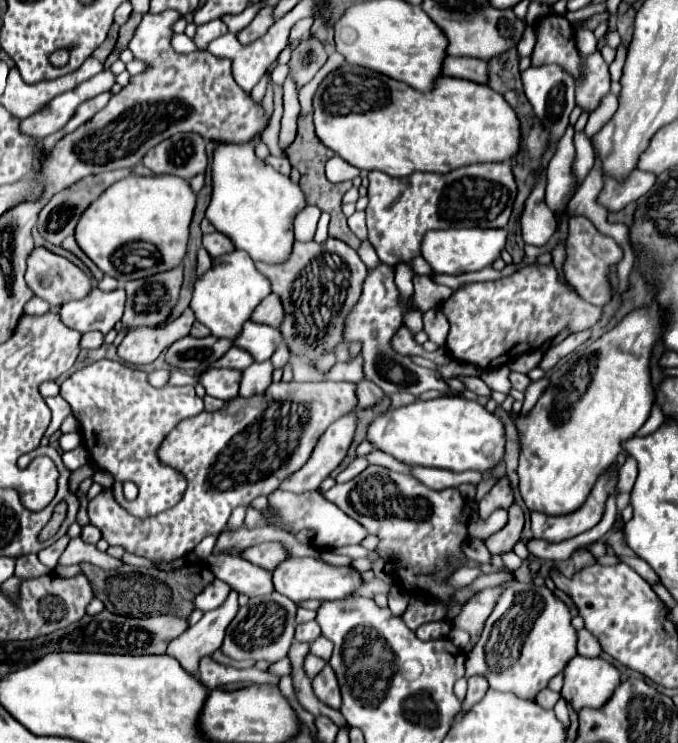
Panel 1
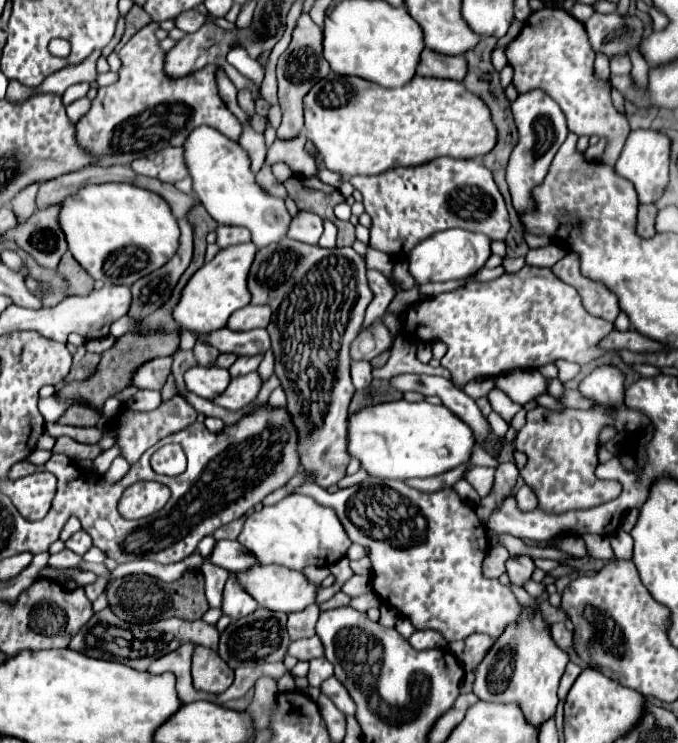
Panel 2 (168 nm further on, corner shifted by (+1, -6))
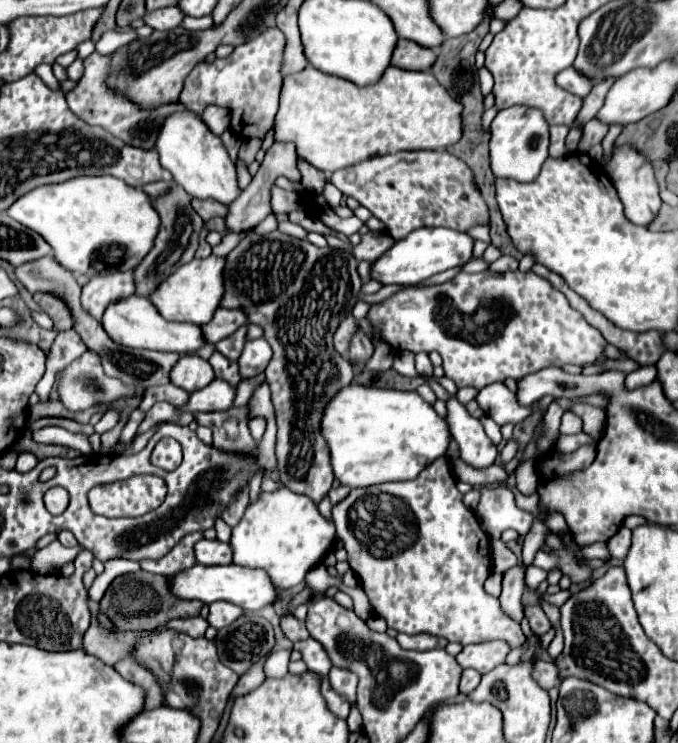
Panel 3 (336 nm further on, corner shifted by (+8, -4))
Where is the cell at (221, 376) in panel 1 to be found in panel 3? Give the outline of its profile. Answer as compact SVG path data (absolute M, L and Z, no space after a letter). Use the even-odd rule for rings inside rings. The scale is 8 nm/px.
M182 355L180 361L172 367L170 379L174 385L186 389L188 393L194 393L214 381L214 371L202 357Z

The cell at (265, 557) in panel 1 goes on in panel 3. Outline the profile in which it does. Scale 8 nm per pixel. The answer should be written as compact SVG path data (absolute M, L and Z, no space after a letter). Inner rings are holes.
M202 539L196 543L196 561L200 565L230 565L232 549L228 543L222 543L218 539Z

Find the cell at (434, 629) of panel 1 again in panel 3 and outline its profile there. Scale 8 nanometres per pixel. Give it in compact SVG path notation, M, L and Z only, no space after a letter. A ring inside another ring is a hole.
M398 633L398 643L402 649L416 649L416 651L430 651L436 647L444 647L444 641L428 635L428 633L418 633L418 635L406 635L406 633Z

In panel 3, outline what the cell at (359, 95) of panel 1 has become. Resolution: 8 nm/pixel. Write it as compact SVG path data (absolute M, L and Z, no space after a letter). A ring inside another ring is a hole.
M308 67L284 79L274 139L292 141L302 159L334 173L376 155L420 149L446 149L462 139L464 105L430 71L388 67L376 85L358 87L336 75Z

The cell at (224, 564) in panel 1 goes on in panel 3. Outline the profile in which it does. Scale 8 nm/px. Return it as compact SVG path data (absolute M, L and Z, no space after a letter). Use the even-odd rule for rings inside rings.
M214 601L210 605L210 615L208 615L208 623L216 629L222 629L226 625L230 625L232 621L236 621L240 615L244 613L244 609L240 609L238 605L232 605L228 601Z

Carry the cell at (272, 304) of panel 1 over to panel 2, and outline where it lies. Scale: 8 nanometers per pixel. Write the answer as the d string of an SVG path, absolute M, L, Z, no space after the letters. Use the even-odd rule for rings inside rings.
M247 305L235 311L235 315L231 315L227 327L231 331L251 331L257 327L267 327L269 321L271 321L271 309L267 305Z

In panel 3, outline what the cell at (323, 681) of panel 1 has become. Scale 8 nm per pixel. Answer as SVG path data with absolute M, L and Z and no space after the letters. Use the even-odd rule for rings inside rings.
M332 667L330 673L328 673L328 679L330 679L332 689L334 689L338 695L346 697L348 703L354 707L354 705L356 705L356 683L358 683L356 675L348 673L346 669L336 669L336 667Z

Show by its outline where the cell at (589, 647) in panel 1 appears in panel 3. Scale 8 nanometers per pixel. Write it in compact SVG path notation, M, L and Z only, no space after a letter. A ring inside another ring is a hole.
M526 607L526 615L528 615L530 627L536 635L544 635L552 627L552 623L546 617L546 613L542 611L542 607Z

